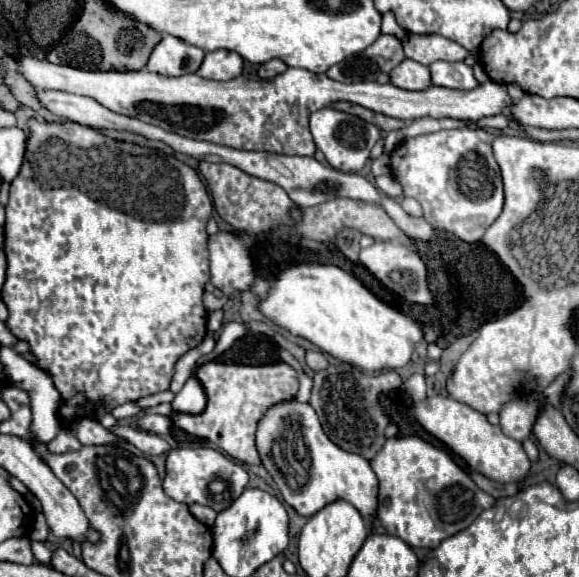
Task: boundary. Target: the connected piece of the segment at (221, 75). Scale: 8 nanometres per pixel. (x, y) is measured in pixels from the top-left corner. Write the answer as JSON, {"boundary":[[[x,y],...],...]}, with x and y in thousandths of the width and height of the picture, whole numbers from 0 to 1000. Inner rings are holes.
{"boundary":[[[377,85],[377,88],[356,92],[356,99],[339,127],[352,137],[394,140],[418,127],[418,109],[421,109],[421,102],[415,102],[415,95],[408,95],[401,88]]]}

